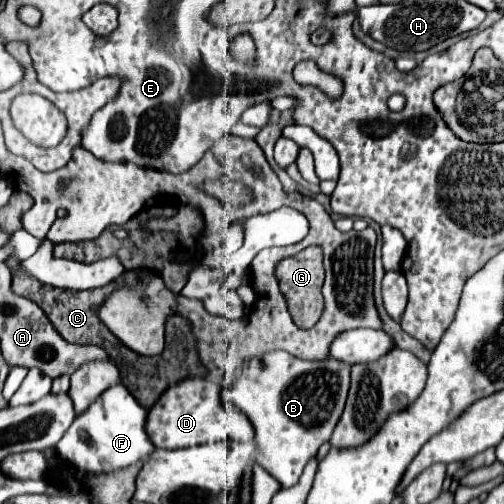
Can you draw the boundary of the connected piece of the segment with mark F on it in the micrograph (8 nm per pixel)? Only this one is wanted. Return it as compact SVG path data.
M118 383L106 389L84 413L80 413L58 443L58 455L72 467L92 473L108 473L146 459L154 445L146 435L146 409L136 403L130 391Z

